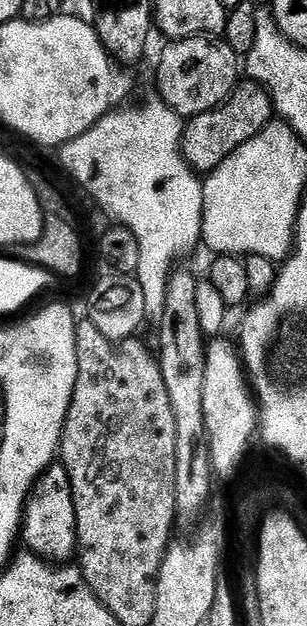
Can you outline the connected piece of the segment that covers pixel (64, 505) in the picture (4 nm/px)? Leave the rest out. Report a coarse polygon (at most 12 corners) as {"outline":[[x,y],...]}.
{"outline":[[51,464],[31,488],[20,537],[40,557],[75,554],[68,473]]}

